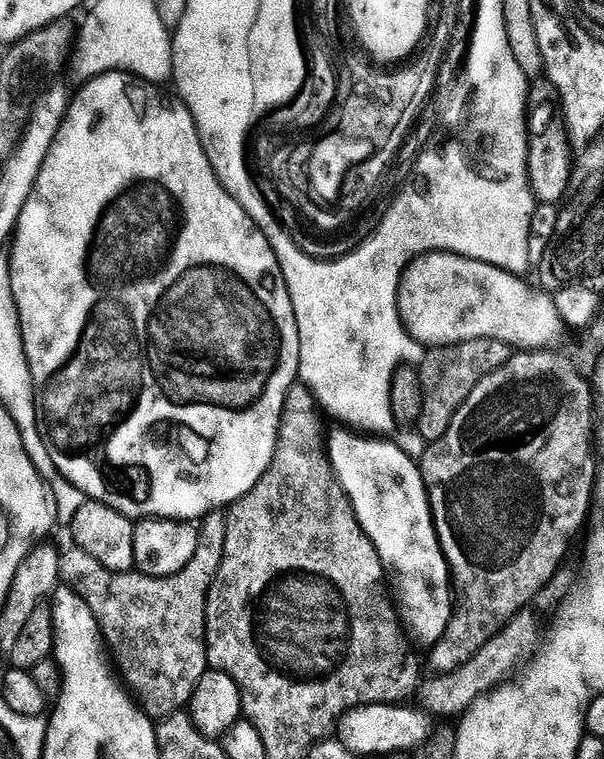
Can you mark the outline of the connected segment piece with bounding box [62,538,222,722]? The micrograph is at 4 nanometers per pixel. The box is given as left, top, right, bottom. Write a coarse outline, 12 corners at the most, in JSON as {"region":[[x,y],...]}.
{"region":[[222,548],[176,576],[64,552],[123,687],[153,722],[209,671],[205,600]]}

